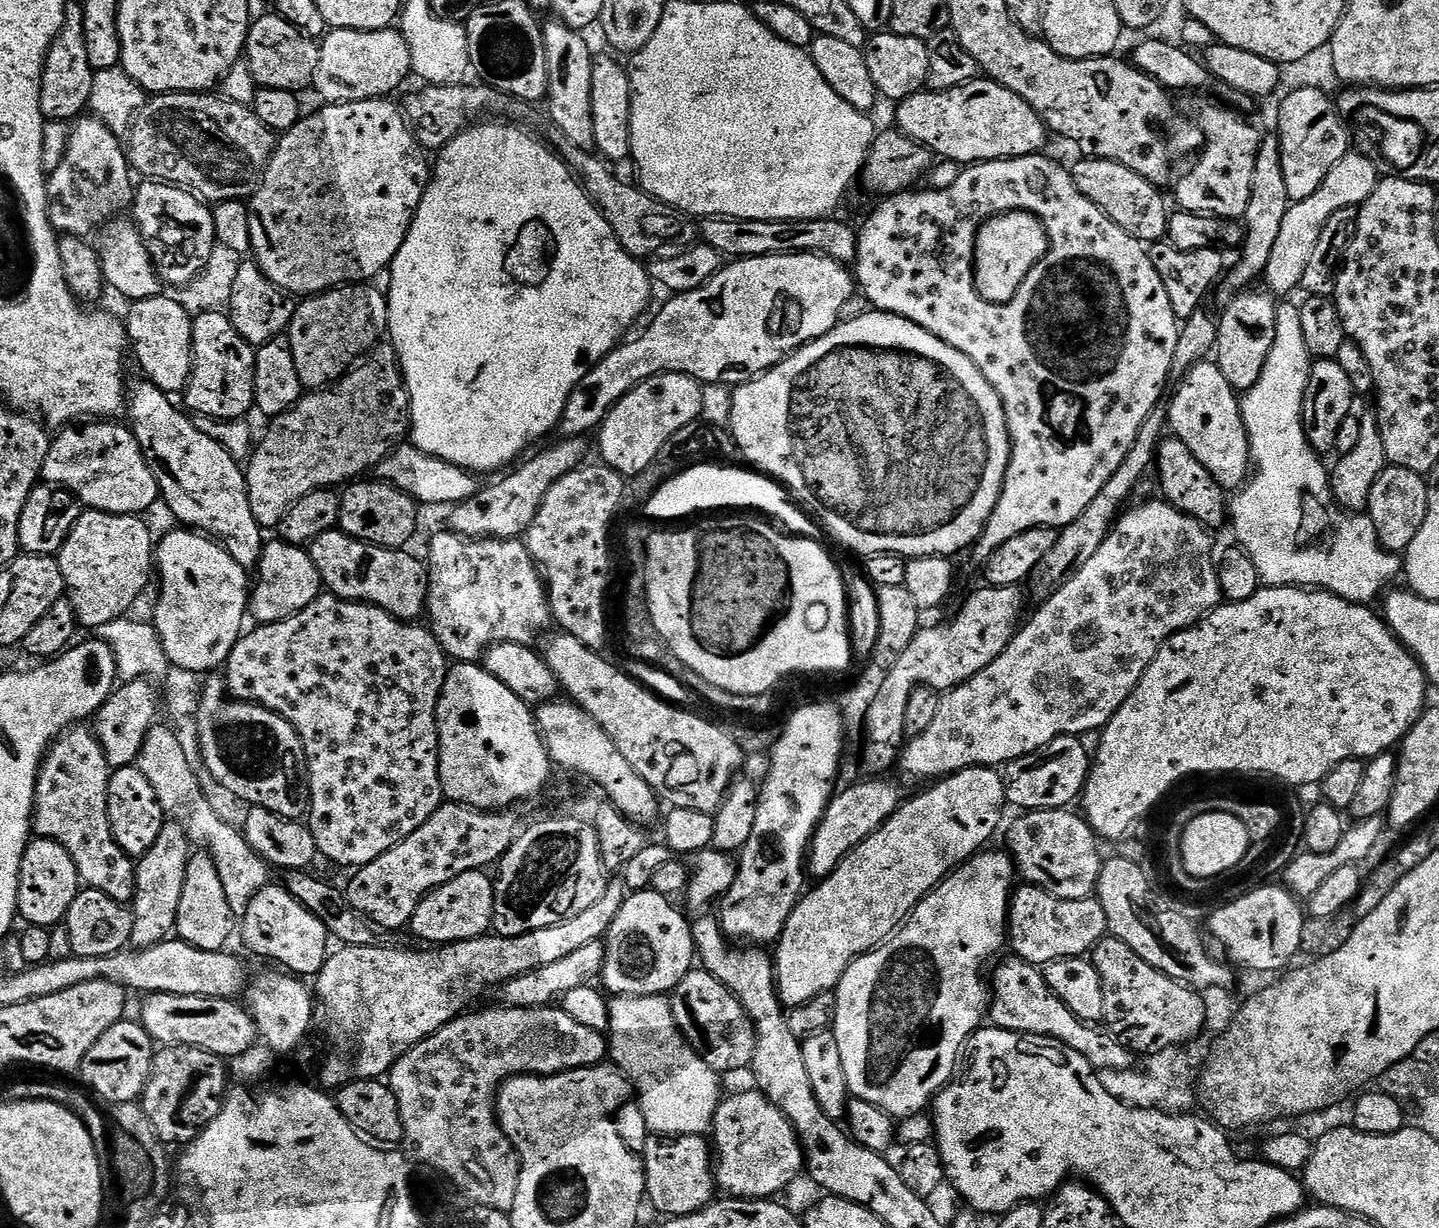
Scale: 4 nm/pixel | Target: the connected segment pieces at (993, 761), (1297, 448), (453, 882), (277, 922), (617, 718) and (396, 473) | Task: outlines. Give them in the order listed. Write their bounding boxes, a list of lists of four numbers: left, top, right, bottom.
[[898,498,1222,782],[1230,303,1402,605],[410,870,494,946],[242,882,330,978],[542,634,745,813],[374,442,482,506]]

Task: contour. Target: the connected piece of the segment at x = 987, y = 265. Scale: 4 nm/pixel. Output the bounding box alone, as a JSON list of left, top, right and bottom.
[973,212,1048,304]

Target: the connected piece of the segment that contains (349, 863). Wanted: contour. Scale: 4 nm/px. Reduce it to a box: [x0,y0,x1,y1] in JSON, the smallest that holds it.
[226,594,450,868]

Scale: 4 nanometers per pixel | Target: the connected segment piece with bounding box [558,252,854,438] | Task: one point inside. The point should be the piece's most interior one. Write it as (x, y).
(754, 313)

